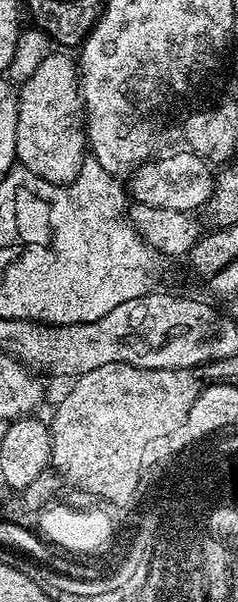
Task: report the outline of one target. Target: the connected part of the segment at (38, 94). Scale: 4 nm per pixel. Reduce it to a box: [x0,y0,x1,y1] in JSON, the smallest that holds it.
[16,54,88,183]

